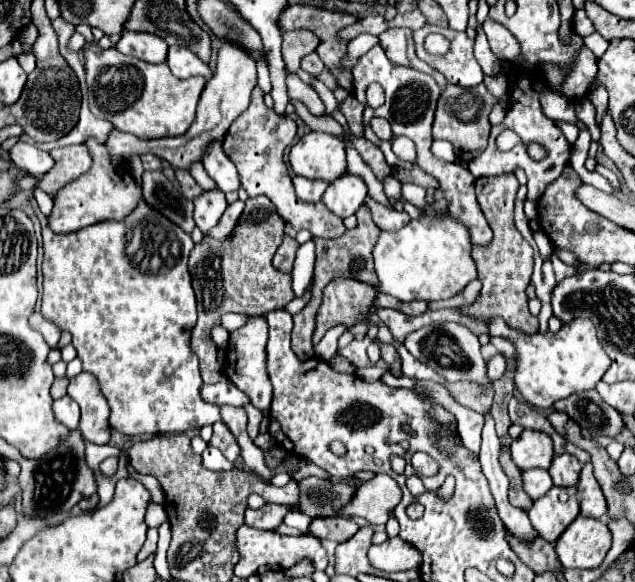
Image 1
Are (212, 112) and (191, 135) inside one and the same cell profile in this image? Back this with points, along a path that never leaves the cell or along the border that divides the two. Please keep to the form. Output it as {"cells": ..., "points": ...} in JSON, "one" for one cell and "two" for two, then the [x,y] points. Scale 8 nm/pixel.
{"cells":"one","points":[[208,112]]}

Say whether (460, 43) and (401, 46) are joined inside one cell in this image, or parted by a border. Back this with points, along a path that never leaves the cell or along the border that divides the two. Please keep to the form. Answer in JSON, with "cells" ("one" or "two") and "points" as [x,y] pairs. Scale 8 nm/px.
{"cells":"two","points":[[413,30],[417,57],[421,61],[428,63],[439,73],[442,73],[448,84]]}

